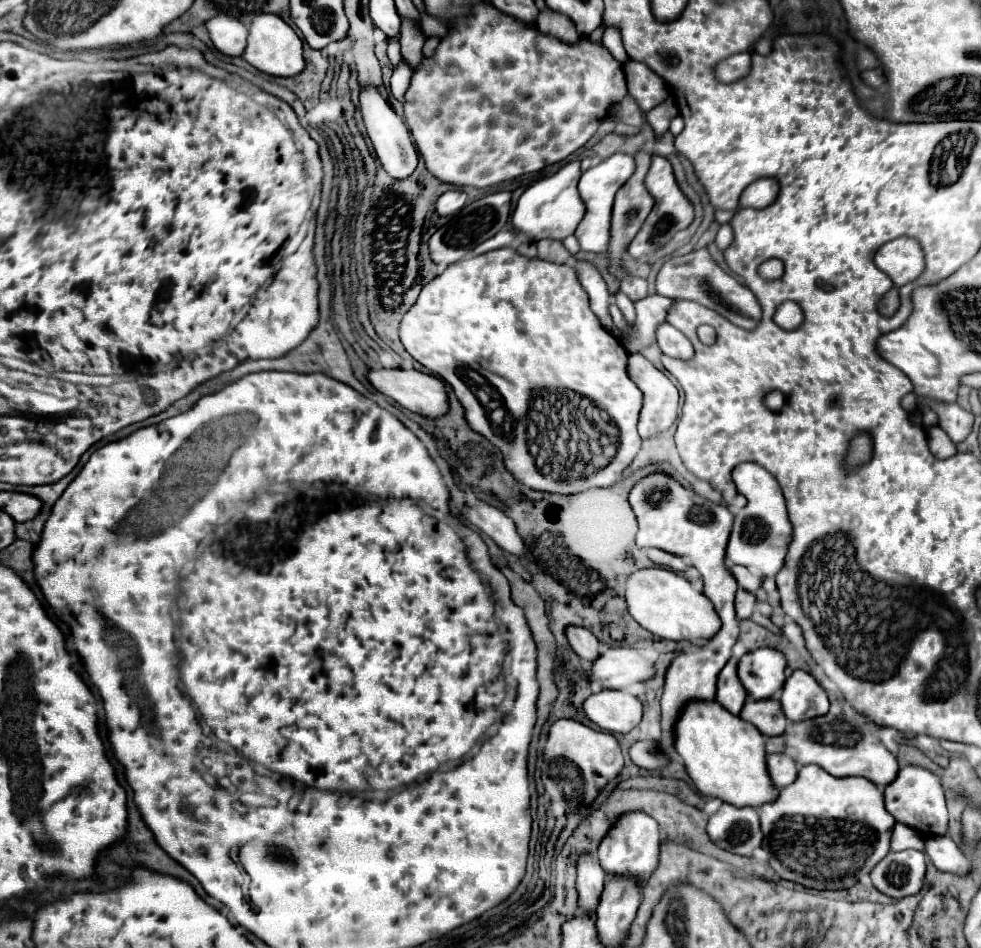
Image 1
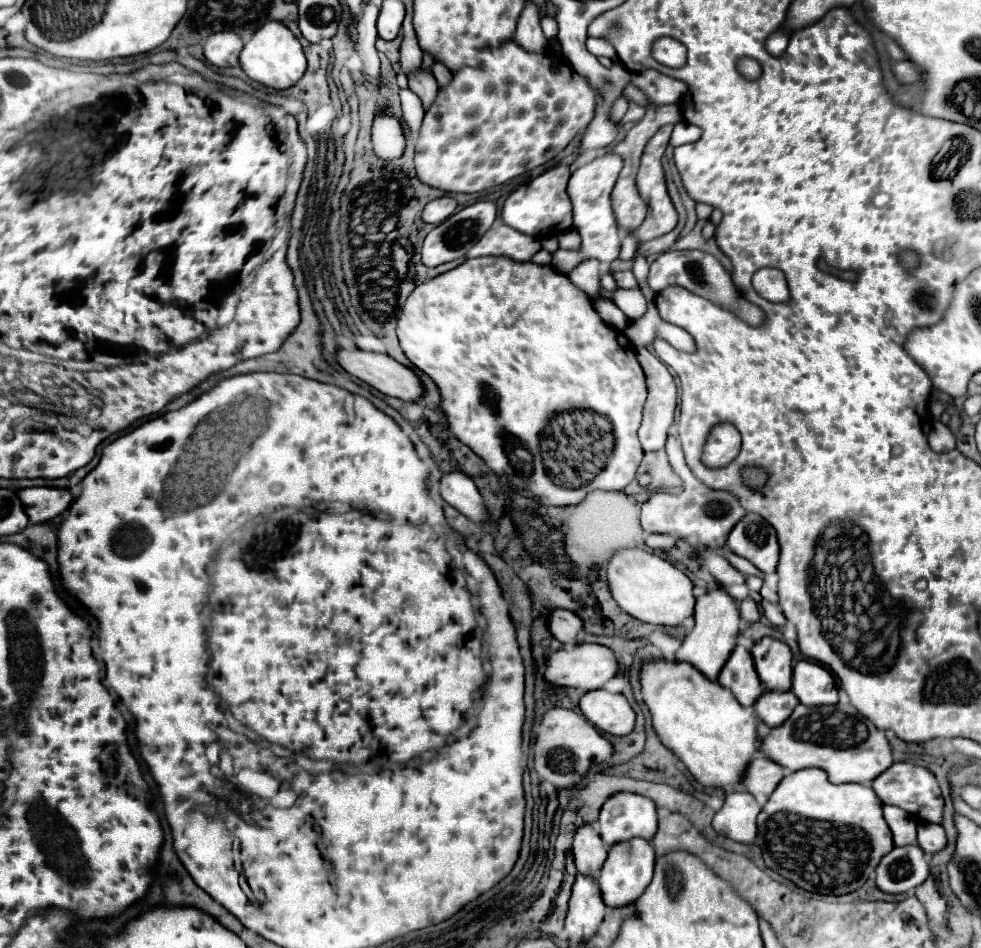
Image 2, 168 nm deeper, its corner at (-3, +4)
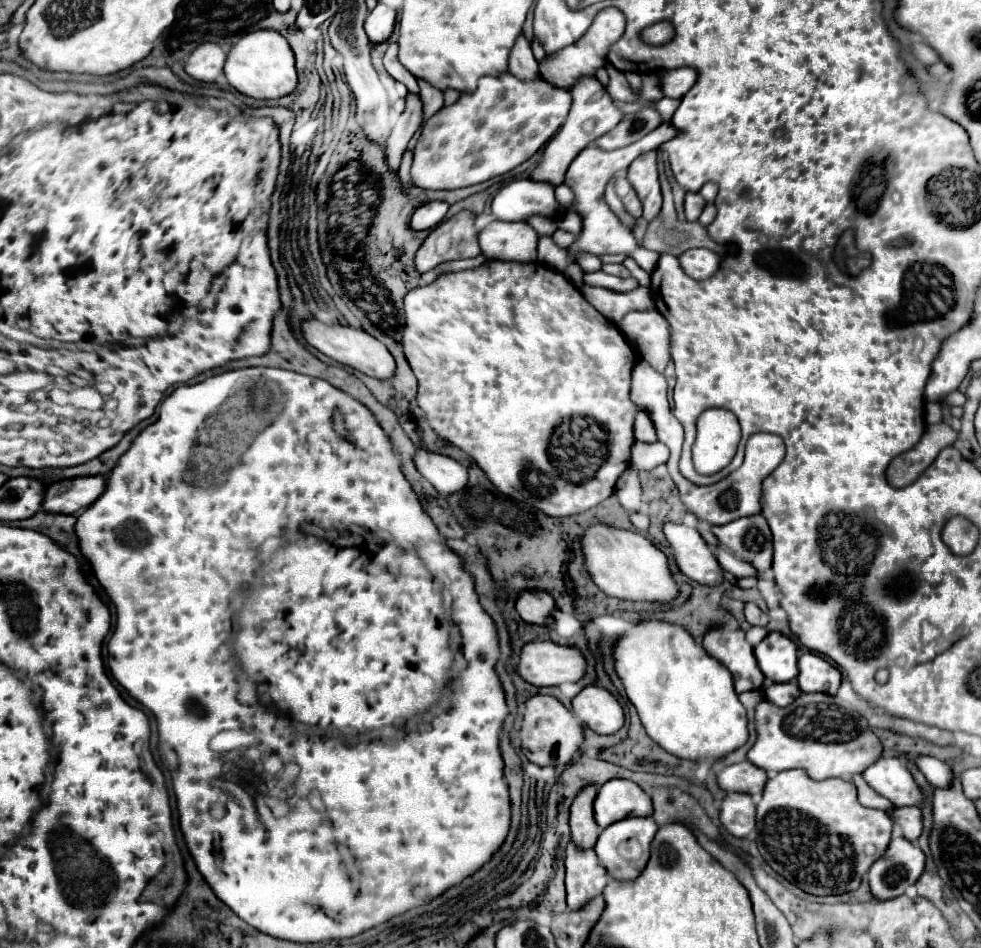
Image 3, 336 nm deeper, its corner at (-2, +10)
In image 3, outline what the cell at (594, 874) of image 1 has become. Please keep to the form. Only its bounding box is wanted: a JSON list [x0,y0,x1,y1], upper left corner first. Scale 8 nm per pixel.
[570,784,602,848]

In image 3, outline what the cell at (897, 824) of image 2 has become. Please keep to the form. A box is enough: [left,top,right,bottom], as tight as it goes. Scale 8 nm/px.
[852,774,892,812]

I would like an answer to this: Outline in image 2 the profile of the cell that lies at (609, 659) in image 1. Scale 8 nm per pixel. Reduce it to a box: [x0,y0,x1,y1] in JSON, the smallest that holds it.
[545,644,619,692]

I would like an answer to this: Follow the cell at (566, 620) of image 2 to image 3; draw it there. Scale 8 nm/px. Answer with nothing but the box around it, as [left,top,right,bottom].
[516,590,554,624]

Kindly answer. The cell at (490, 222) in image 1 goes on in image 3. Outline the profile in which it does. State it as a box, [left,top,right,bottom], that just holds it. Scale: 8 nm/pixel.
[416,212,480,274]

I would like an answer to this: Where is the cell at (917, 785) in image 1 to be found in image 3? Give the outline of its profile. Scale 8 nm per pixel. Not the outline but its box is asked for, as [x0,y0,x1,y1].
[862,758,924,806]

